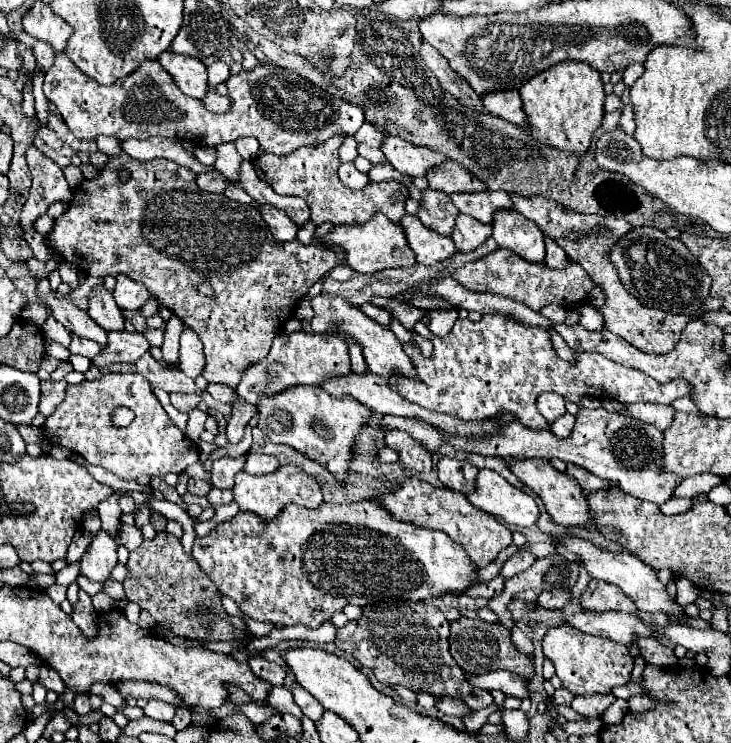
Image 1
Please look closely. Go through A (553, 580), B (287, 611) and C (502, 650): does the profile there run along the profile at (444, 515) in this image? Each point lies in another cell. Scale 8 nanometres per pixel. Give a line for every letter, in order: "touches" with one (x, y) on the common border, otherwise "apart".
A: apart
B: touches (432, 528)
C: apart

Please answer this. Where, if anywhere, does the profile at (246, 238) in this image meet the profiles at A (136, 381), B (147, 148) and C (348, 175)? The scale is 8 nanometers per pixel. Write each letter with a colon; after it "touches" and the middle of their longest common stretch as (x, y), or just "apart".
A: apart
B: touches (162, 158)
C: apart

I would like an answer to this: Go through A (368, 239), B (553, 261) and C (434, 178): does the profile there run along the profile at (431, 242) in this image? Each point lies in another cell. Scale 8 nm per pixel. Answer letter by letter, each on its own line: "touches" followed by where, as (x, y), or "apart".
A: touches (407, 242)
B: apart
C: apart

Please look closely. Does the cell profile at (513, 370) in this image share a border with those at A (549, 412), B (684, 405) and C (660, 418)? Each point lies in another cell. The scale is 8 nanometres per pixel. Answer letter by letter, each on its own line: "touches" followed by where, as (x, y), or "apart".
A: touches (537, 406)
B: touches (679, 398)
C: touches (648, 402)

